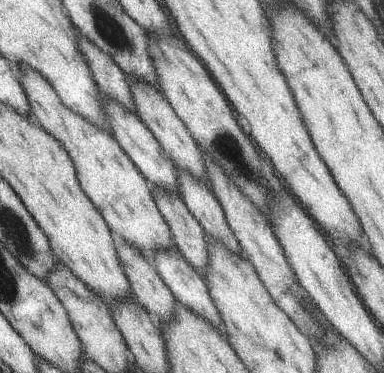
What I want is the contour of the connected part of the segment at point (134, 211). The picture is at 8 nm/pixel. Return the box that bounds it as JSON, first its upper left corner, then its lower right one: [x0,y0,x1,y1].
[18,65,173,260]

